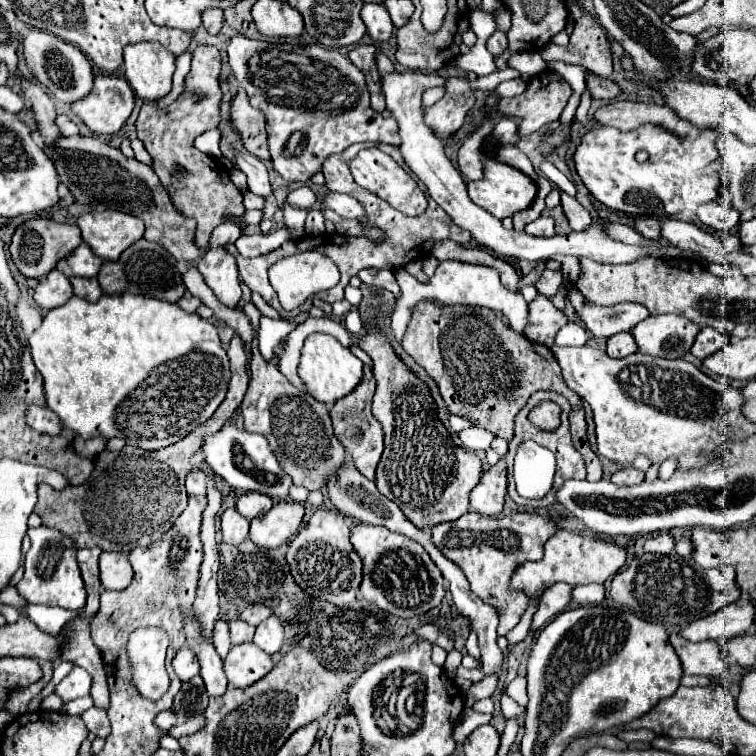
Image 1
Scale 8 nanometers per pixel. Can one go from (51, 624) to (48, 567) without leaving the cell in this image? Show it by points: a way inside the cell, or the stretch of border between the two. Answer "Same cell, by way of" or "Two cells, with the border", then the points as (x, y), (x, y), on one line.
Two cells, with the border (27, 604), (61, 607), (72, 611), (82, 610)

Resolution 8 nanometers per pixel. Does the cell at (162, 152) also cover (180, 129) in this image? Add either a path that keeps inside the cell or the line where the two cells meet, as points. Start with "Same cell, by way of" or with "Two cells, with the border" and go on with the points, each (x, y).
Same cell, by way of (170, 143)

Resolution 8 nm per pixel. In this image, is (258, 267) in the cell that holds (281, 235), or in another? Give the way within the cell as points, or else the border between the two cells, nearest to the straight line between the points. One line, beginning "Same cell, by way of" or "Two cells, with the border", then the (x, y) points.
Two cells, with the border (234, 244), (237, 252), (242, 257), (254, 258), (265, 255), (270, 251), (275, 251), (287, 241)

